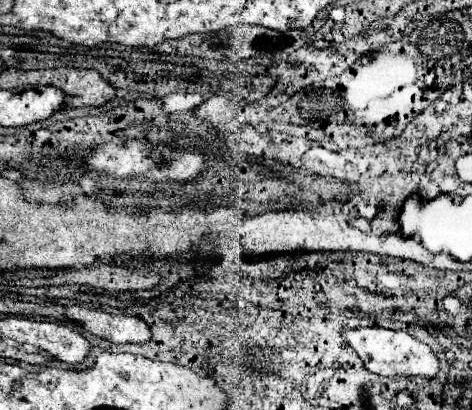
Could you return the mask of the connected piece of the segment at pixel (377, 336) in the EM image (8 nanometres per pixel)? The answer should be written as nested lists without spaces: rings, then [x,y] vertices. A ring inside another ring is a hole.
[[[370,327],[370,329],[354,329],[342,333],[348,341],[348,345],[360,355],[364,361],[364,367],[370,373],[382,375],[382,377],[436,377],[440,371],[440,359],[430,349],[430,345],[418,341],[408,331],[390,331],[382,327]]]

